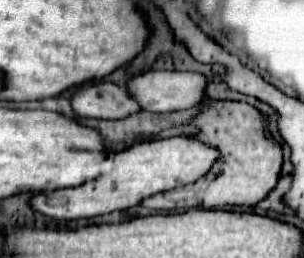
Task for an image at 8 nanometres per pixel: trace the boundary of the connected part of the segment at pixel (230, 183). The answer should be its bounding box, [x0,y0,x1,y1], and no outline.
[144,101,282,211]

